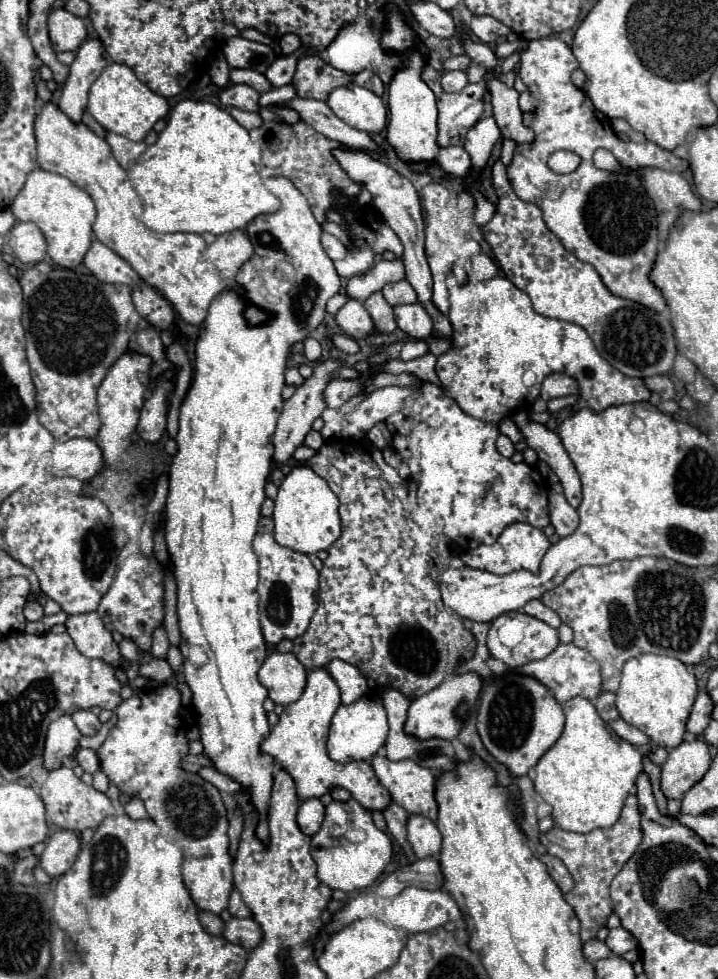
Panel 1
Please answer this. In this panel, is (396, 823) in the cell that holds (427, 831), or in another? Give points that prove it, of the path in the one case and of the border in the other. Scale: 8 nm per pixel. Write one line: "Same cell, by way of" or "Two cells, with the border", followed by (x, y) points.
Two cells, with the border (409, 814), (407, 822), (407, 838), (409, 844), (412, 846), (413, 852), (415, 853), (417, 859)

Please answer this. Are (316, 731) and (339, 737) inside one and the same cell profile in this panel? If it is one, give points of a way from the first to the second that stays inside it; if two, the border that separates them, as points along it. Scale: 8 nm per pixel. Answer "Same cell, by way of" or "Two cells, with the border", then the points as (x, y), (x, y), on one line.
Two cells, with the border (341, 704), (336, 709), (330, 723), (329, 736), (327, 736), (328, 755), (334, 761), (345, 764), (355, 763), (356, 761), (370, 762)

